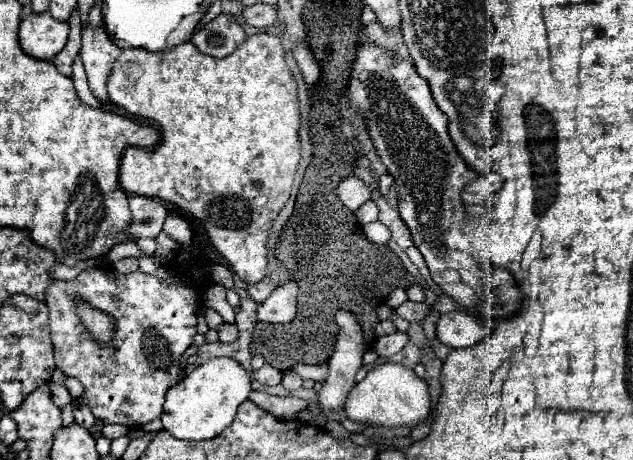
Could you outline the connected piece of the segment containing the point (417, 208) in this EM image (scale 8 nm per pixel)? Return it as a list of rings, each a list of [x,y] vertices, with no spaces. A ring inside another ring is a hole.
[[[364,38],[356,48],[356,58],[348,82],[348,106],[354,114],[358,114],[364,124],[366,132],[372,140],[372,146],[380,158],[380,162],[386,166],[386,170],[394,176],[396,182],[396,194],[398,194],[398,212],[400,218],[406,222],[414,246],[424,256],[432,280],[442,288],[446,296],[468,308],[470,312],[476,312],[476,304],[482,304],[484,288],[492,288],[492,296],[488,296],[486,308],[492,316],[510,316],[516,312],[520,302],[520,290],[512,282],[512,274],[504,268],[494,272],[484,272],[482,266],[472,258],[472,232],[480,232],[480,218],[468,218],[464,212],[464,204],[460,202],[460,190],[476,178],[476,172],[472,172],[464,160],[458,156],[450,136],[448,136],[448,120],[438,110],[438,106],[432,100],[432,92],[428,88],[428,82],[422,80],[422,76],[416,72],[414,64],[400,58],[396,52],[386,50],[384,46],[372,44],[368,38]]]

